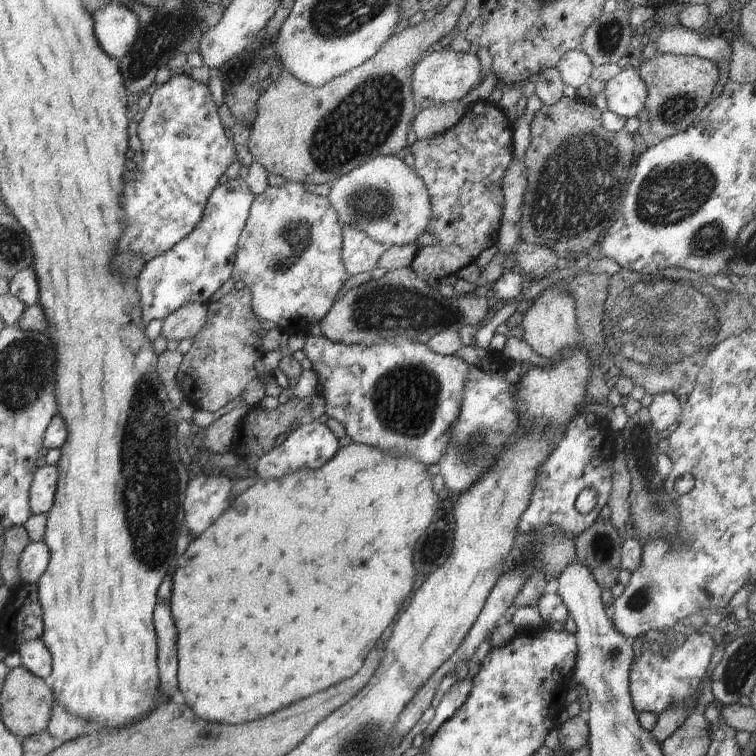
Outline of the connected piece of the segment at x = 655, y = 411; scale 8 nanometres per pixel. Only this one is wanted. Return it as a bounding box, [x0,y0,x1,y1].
[647,392,681,435]

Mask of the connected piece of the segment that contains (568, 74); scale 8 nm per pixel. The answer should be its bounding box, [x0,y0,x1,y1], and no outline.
[556,50,595,92]

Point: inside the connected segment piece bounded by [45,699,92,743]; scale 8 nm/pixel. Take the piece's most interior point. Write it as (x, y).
(63, 726)

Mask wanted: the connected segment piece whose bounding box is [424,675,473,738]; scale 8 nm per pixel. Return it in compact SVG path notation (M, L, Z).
M467 676L461 682L457 682L443 697L440 704L435 708L435 716L424 731L427 738L440 728L453 714L466 702L468 693L472 688L472 677Z

